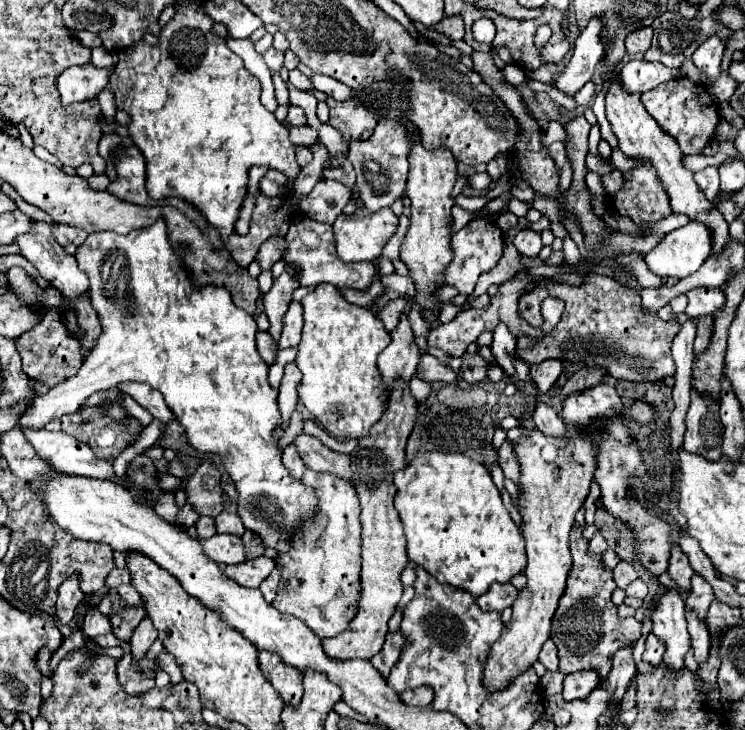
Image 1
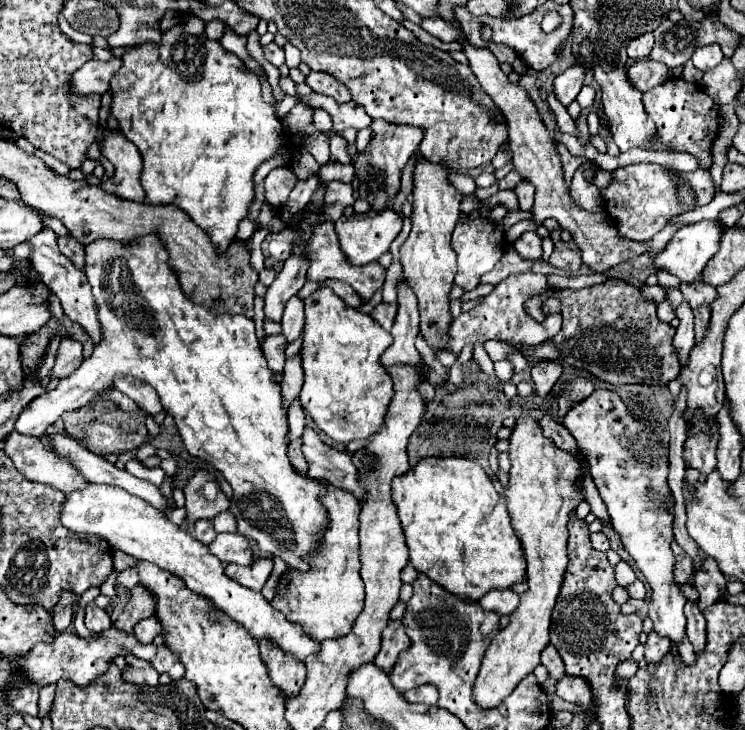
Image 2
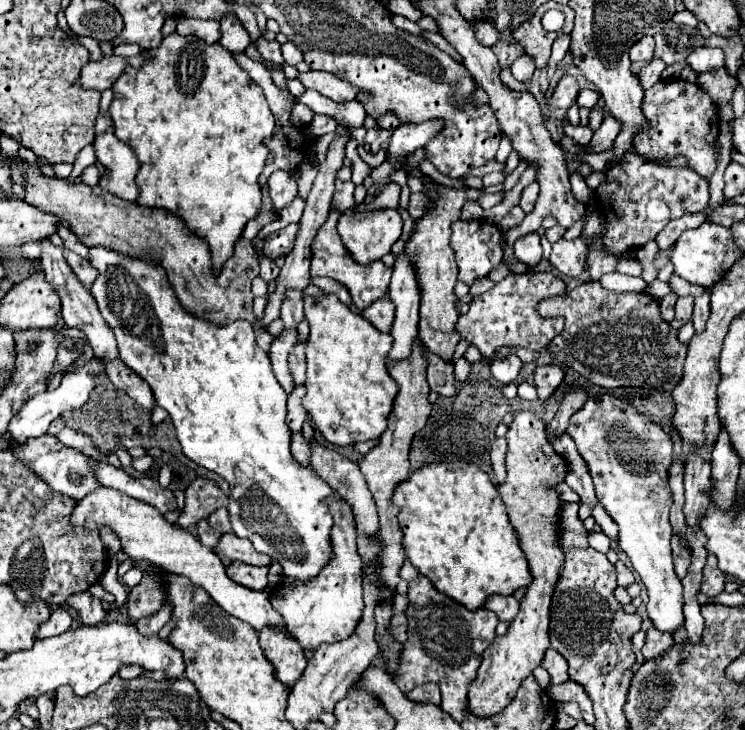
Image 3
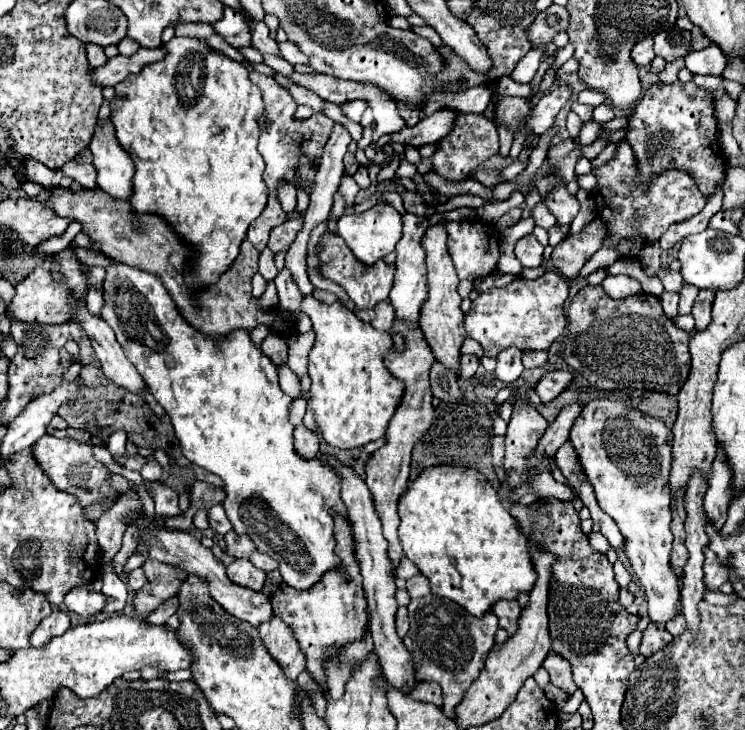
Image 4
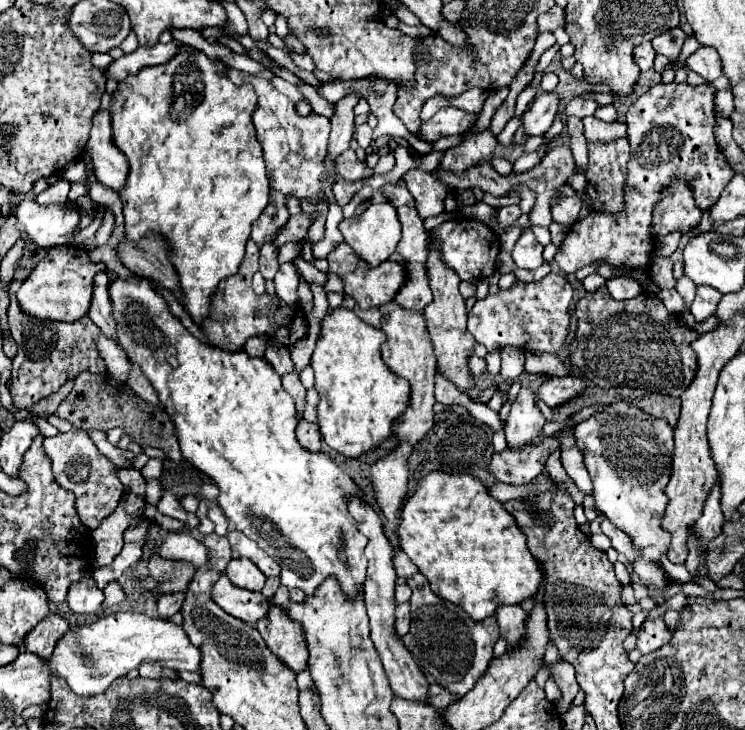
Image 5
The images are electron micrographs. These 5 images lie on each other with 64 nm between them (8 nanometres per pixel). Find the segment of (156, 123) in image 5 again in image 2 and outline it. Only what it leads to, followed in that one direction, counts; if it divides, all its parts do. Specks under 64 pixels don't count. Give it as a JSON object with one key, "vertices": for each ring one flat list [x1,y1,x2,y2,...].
{"vertices":[[182,14,178,18,178,22,162,34,162,42,160,42,158,48,154,48,152,42,126,48,124,54,122,54,122,66,120,66,120,70,110,80,110,94,112,94,112,106,110,106,110,110,118,118,118,124,120,124,122,134,130,142,134,142,138,146,140,154,142,154,144,170,142,170,142,178,140,180,142,180,142,186,146,190,146,202,148,204,174,204,174,206,182,208,204,232,208,232,208,236,218,246,218,250,224,252,230,246,230,242,234,240,234,236,236,236,238,222,246,216,248,206,254,200,254,182,252,182,254,170,264,160,270,160,272,156,292,158,292,150,288,148,288,138,284,134,284,128,282,128,280,120,274,116,274,110,262,100,258,76,252,74,236,54,224,50,218,40,210,40,206,36,206,32,204,32,204,26,206,26,206,22,200,20,198,16,194,16,194,14]]}

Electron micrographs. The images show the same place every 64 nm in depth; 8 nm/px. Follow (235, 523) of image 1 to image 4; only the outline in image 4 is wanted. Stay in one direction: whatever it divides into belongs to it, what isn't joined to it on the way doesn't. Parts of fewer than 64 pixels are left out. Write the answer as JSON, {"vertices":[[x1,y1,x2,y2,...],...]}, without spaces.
{"vertices":[[221,504,213,506,208,511,208,520,210,527,221,535,225,535,232,530,232,524,230,524,230,520,228,520]]}

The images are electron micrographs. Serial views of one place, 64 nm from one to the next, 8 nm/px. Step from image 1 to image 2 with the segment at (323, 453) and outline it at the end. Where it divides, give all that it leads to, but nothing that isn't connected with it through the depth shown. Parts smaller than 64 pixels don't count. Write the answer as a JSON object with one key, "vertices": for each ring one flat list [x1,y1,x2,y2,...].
{"vertices":[[306,426,302,436,302,452,308,462,308,470,312,478,326,478,330,484,352,492,358,500,362,500,364,490,356,478,356,466,350,460,348,452,334,450,332,446,324,444,314,428]]}

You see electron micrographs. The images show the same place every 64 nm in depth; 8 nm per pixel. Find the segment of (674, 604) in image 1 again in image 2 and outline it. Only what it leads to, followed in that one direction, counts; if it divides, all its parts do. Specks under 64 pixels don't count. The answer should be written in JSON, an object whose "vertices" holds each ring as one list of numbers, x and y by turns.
{"vertices":[[594,390,586,400,580,400,580,404,574,404,568,410,562,424,572,432,578,448,588,458,592,480,608,506,612,526,620,534,622,544,634,558,636,566,646,576,646,582,652,586,648,616,654,622,654,632,658,636,666,636,672,642,670,652,678,656,678,644,686,638,686,598,672,578,672,516,664,510,664,500,670,496,670,488,666,484,668,452,658,444,650,430,644,430,638,424,636,416,628,412,620,396,612,390]]}

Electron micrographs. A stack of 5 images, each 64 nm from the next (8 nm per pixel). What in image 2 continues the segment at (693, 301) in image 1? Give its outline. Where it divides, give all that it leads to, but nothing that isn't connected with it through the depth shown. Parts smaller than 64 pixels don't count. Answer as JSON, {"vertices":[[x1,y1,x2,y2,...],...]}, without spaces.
{"vertices":[[681,282,678,289,684,294,684,298,692,310,700,308,700,304,712,306,712,300,716,300,717,297,715,288,709,284]]}

